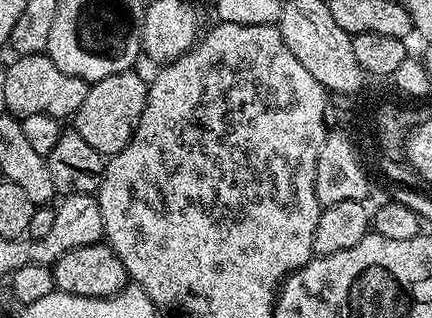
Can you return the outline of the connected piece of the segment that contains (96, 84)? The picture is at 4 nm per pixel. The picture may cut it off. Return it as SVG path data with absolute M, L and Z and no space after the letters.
M130 68L118 75L106 75L106 79L91 82L86 99L82 99L82 107L78 107L74 115L74 132L82 135L82 139L86 139L86 143L105 158L113 157L130 143L138 127L142 107L146 107L149 82L143 81L136 72L135 68Z

